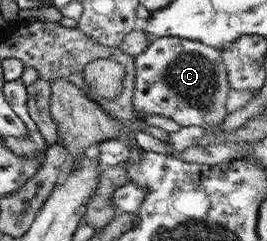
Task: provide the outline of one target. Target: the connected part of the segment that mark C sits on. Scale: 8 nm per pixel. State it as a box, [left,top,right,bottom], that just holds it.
[131,38,229,127]

